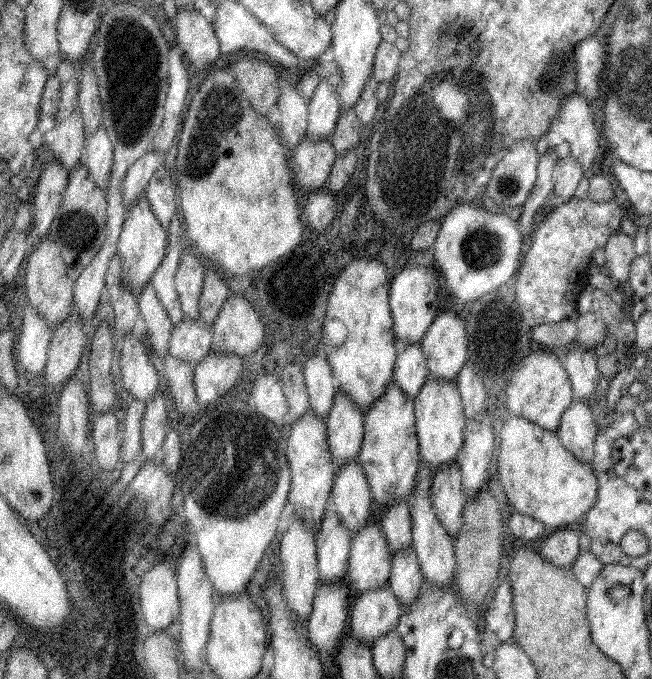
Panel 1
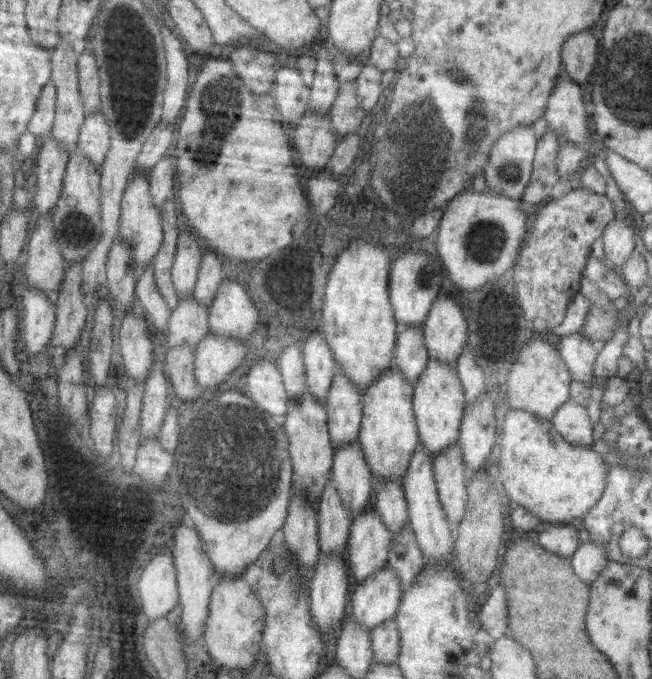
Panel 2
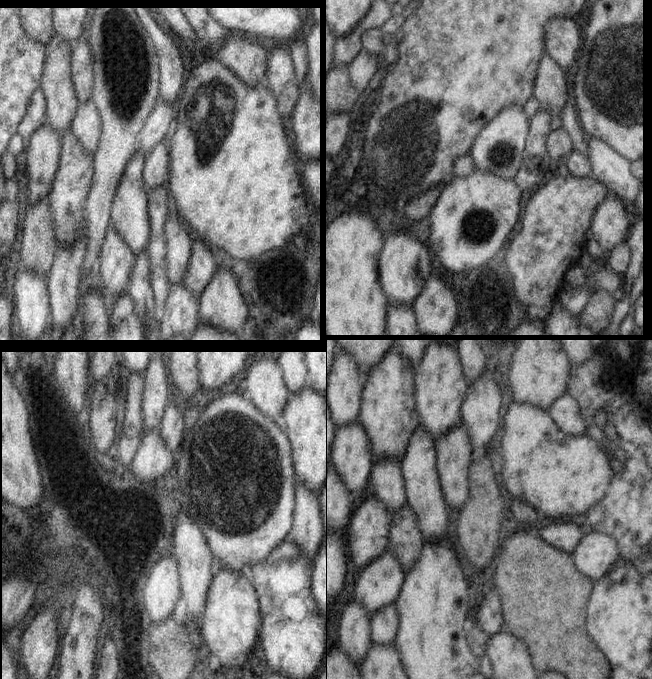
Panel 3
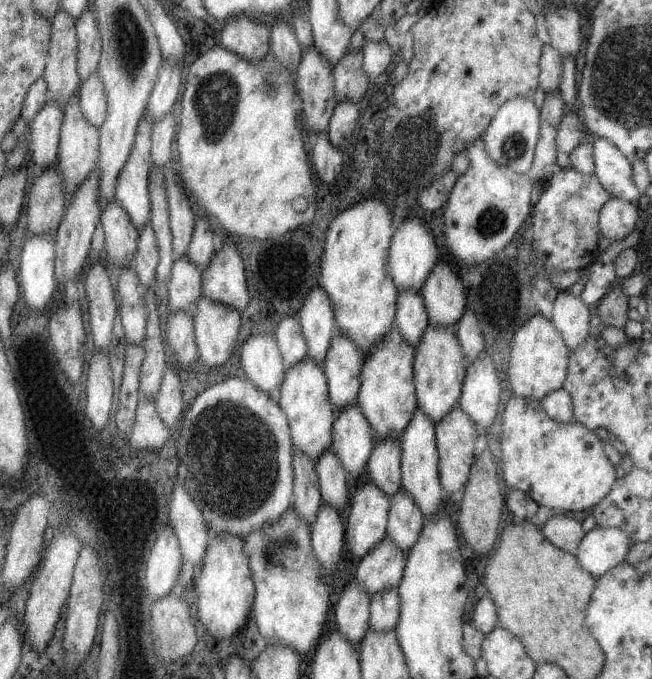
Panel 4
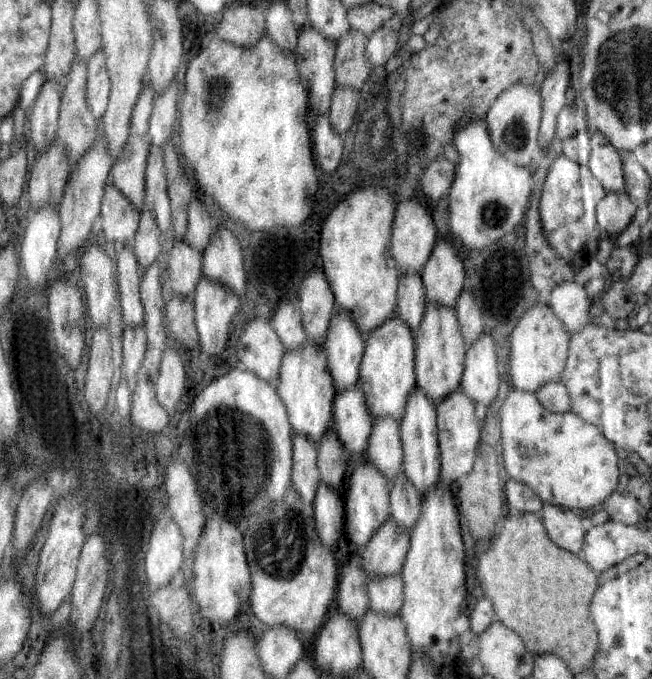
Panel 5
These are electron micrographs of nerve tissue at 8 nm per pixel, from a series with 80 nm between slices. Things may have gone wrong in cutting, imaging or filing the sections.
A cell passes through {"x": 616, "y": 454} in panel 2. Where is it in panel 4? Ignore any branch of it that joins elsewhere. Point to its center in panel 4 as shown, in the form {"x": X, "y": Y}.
{"x": 632, "y": 390}

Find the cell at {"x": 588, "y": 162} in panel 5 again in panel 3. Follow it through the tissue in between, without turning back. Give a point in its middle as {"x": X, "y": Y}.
{"x": 609, "y": 167}

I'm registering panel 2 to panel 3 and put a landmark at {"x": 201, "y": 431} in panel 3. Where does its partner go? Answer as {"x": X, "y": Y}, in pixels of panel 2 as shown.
{"x": 199, "y": 419}

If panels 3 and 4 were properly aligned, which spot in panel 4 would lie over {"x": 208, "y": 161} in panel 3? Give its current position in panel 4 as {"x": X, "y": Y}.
{"x": 214, "y": 154}

